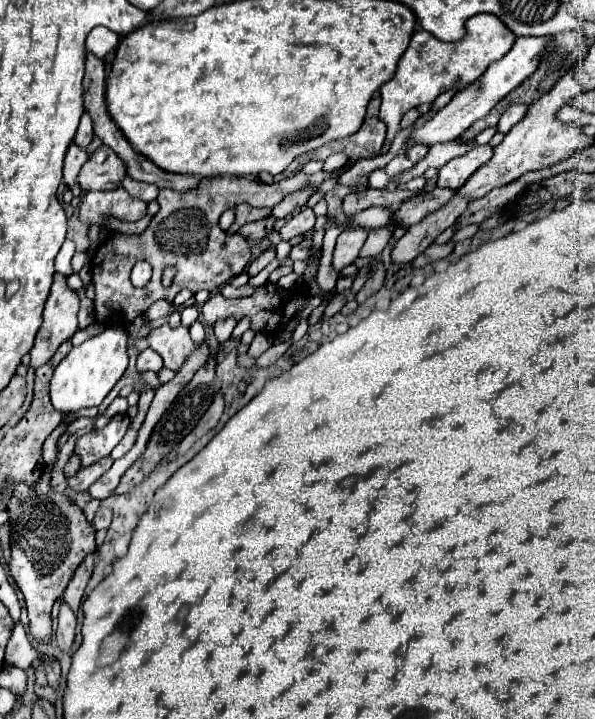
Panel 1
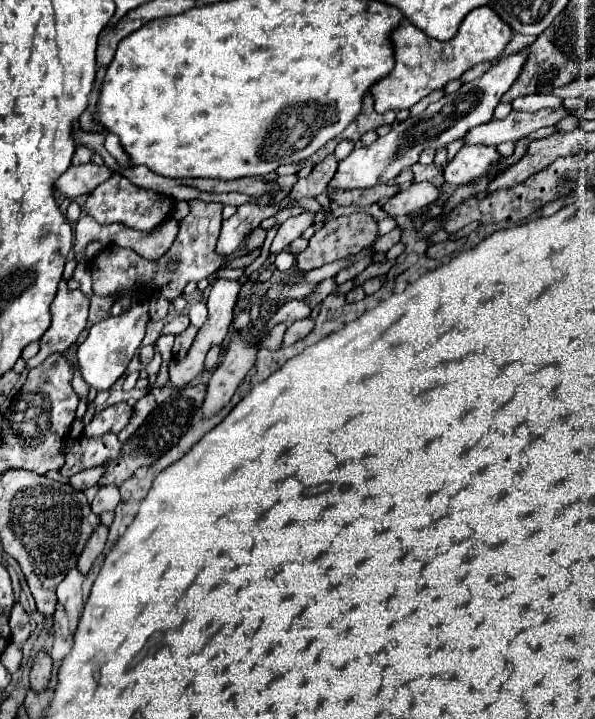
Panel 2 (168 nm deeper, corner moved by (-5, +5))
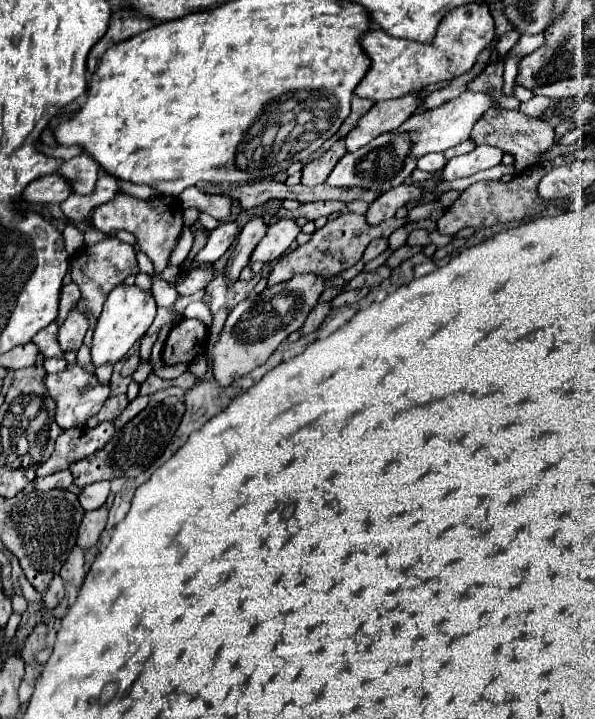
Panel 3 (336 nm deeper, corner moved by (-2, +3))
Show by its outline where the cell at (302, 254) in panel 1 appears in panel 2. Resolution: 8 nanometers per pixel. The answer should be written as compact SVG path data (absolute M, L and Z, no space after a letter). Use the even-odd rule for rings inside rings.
M353 213L353 215L333 217L333 219L325 221L325 225L309 239L309 247L303 253L297 255L295 269L297 269L297 273L307 273L307 271L317 269L321 265L327 265L327 263L333 263L333 261L339 261L339 259L347 259L351 255L361 253L363 249L373 247L377 237L379 237L377 221L367 213Z

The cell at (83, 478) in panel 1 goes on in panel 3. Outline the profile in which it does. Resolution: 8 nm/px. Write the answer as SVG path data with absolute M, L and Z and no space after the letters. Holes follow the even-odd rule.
M100 423L98 427L74 427L66 429L58 439L56 439L56 449L52 453L52 459L38 467L36 475L46 477L56 471L68 469L72 463L86 459L88 455L94 455L98 449L102 449L114 435L114 425L112 423Z

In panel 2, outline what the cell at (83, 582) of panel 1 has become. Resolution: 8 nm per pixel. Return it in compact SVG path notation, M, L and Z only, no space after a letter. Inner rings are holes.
M99 525L95 529L95 533L91 533L91 537L89 537L89 541L87 541L87 545L85 545L79 561L77 561L77 567L79 567L79 571L83 575L87 575L87 571L93 565L93 561L101 555L101 551L105 547L105 541L107 541L107 527L105 525Z

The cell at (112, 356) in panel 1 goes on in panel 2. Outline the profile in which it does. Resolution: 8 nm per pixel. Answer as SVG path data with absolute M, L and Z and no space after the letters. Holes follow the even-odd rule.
M133 295L129 311L117 315L117 317L107 317L99 323L95 323L89 329L87 339L79 345L77 357L79 357L79 369L87 381L89 387L95 387L97 391L109 389L127 369L135 349L141 345L145 337L145 327L149 321L149 303L141 295Z

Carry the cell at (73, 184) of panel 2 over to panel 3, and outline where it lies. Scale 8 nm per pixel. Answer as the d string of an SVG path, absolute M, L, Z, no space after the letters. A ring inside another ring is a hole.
M52 173L32 181L24 189L22 197L24 201L30 201L30 203L62 203L70 193L72 193L70 181L64 179L60 173Z

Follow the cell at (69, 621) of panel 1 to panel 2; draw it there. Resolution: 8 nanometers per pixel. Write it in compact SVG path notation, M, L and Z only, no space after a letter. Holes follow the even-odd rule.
M73 567L57 587L57 599L59 599L59 603L65 605L71 627L75 625L75 621L79 619L81 609L83 609L83 597L81 597L83 581L85 581L83 573L79 573L79 569Z

